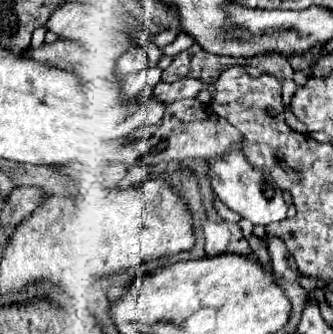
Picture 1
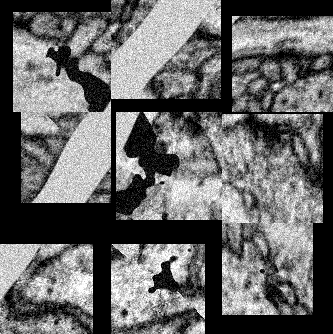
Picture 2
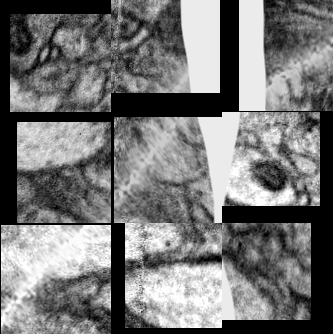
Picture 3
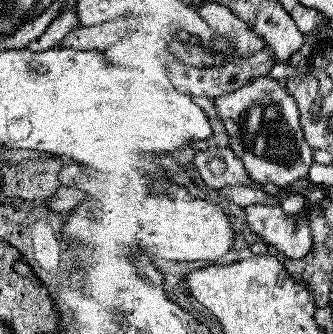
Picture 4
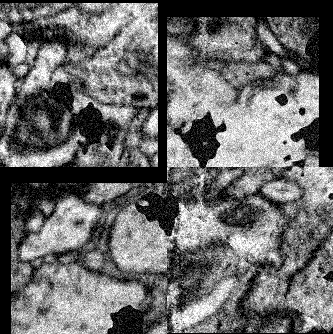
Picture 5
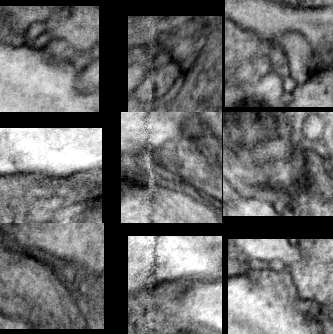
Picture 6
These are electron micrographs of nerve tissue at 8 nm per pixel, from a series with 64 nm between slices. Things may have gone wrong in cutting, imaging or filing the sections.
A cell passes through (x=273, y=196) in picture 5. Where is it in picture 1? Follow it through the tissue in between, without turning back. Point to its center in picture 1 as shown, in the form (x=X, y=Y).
(x=24, y=200)

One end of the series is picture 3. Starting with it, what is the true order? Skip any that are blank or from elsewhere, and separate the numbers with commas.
3, 1, 2, 6, 5, 4

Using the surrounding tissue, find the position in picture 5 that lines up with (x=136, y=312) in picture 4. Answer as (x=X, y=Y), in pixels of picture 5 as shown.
(x=174, y=315)

